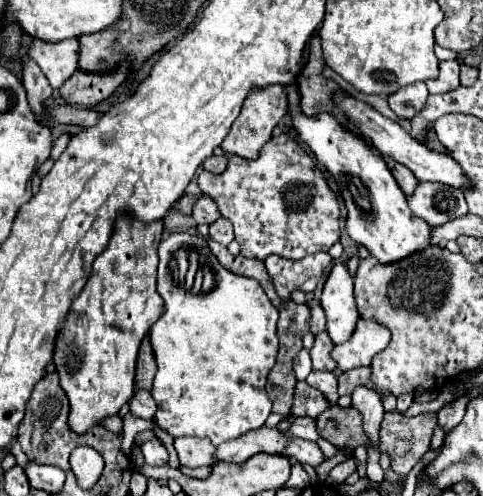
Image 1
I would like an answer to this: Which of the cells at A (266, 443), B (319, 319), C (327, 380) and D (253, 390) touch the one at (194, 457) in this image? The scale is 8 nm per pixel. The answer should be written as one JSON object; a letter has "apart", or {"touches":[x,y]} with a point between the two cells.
{"A":{"touches":[215,456]},"B":"apart","C":"apart","D":{"touches":[198,437]}}

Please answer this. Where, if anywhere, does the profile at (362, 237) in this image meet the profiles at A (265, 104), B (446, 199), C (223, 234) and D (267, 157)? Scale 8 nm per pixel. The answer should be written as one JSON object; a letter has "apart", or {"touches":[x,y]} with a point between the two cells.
{"A":{"touches":[286,101]},"B":{"touches":[415,214]},"C":"apart","D":{"touches":[318,163]}}

